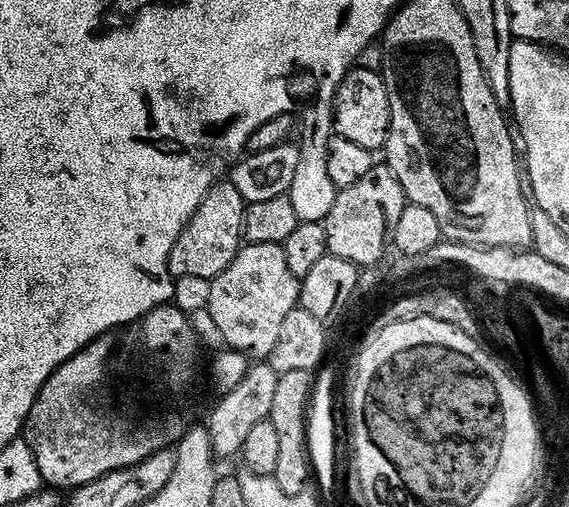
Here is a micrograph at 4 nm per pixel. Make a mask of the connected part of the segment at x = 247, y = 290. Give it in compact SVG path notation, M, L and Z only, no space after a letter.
M279 244L243 245L236 260L232 260L230 267L219 278L213 279L209 286L208 309L212 320L216 320L216 328L220 328L223 343L231 351L245 354L247 359L269 359L276 348L276 340L280 340L280 328L284 328L284 320L288 320L290 313L299 309L302 297L300 280L292 276L292 268L288 268L285 249Z

